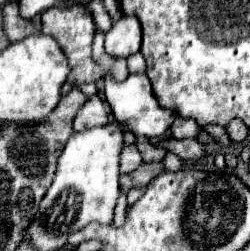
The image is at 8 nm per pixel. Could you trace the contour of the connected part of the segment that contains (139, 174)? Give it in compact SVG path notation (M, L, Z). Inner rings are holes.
M152 161L152 163L142 163L136 171L128 173L128 175L120 175L120 185L124 191L132 189L132 187L140 187L144 189L156 175L160 175L164 171L162 161Z

